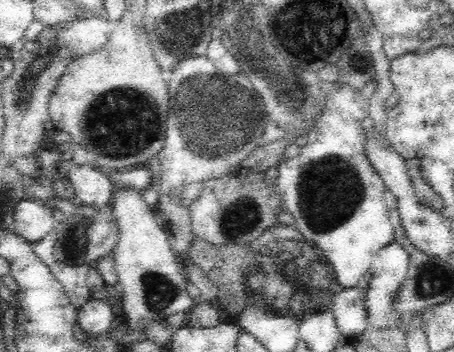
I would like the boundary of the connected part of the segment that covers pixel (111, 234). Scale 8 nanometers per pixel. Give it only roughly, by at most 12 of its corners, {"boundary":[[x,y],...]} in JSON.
{"boundary":[[110,205],[56,224],[54,255],[94,266],[119,236]]}

